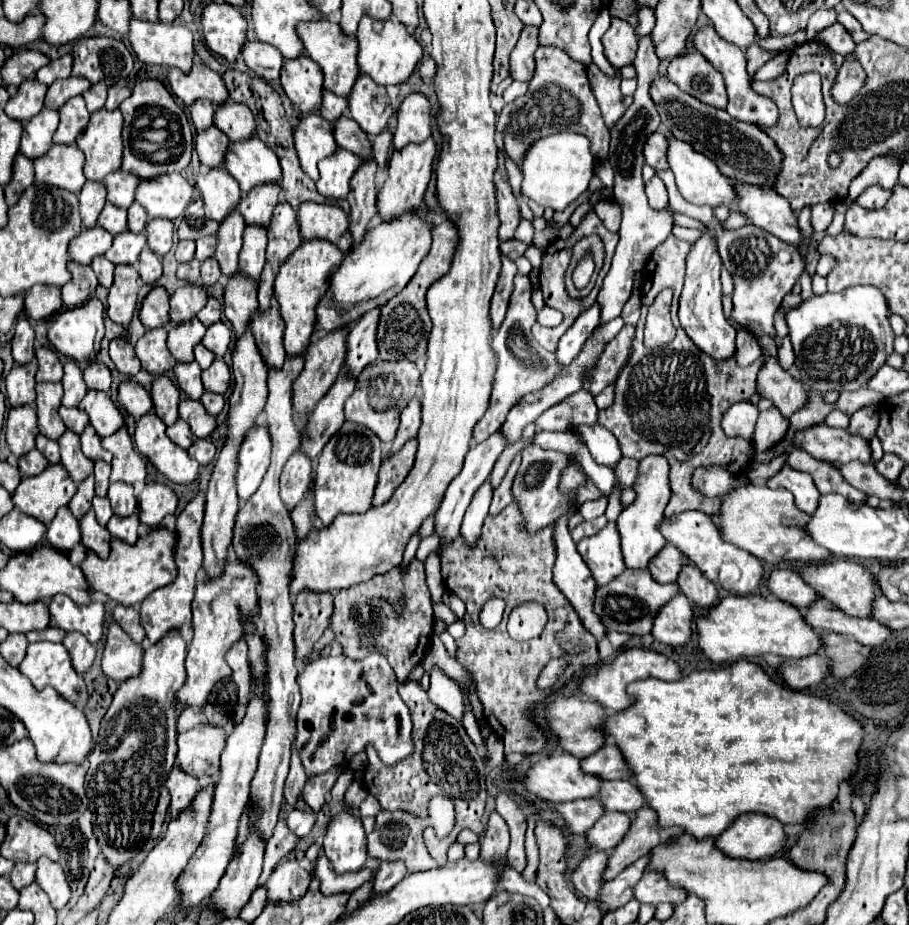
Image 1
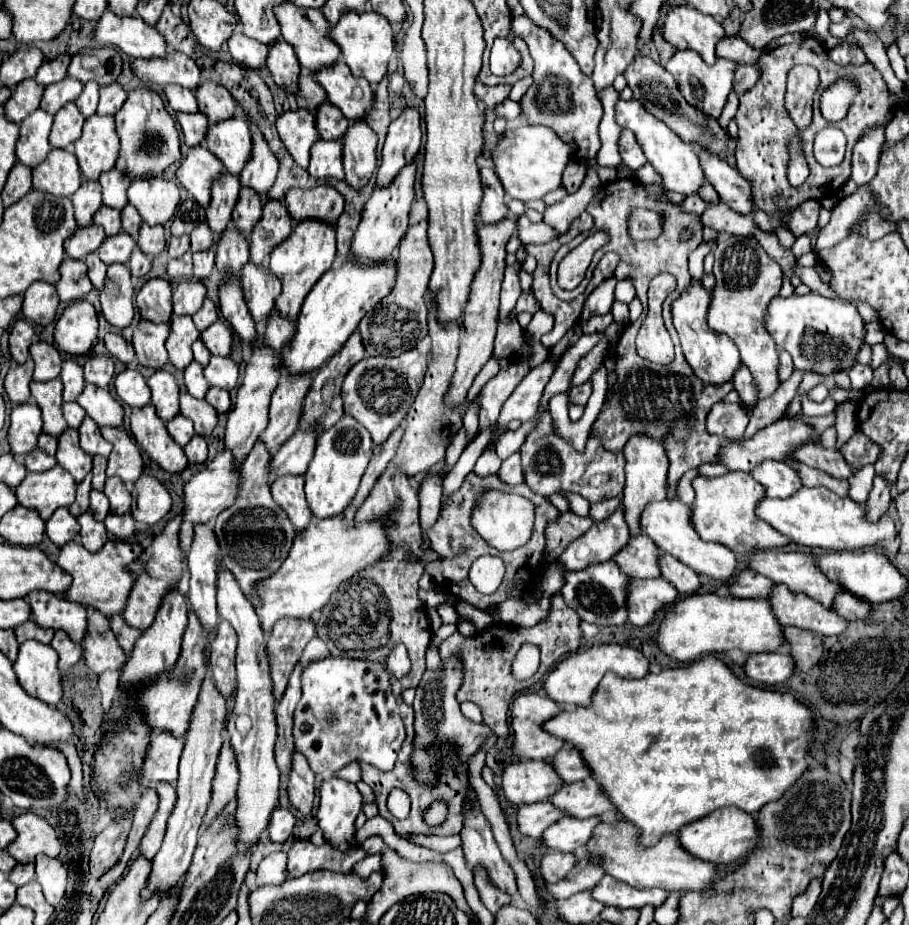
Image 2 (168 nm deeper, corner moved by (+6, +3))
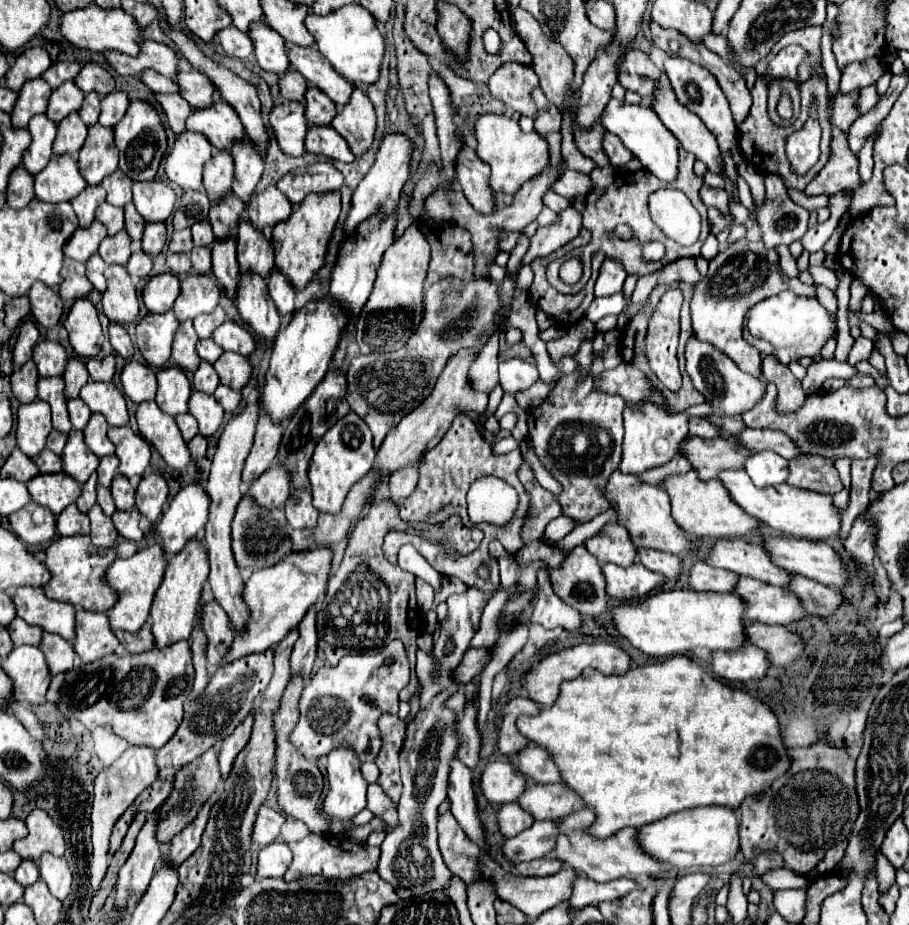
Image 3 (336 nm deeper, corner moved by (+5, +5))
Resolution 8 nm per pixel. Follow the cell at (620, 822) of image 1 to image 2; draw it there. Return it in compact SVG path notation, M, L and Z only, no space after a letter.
M562 817L562 821L552 823L544 833L542 833L542 845L548 849L558 849L562 853L572 853L578 847L584 847L586 841L592 835L592 829L600 823L600 817L592 819L572 819L572 817Z

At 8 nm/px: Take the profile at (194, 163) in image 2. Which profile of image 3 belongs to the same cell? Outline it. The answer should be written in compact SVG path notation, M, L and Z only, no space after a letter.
M185 131L185 135L177 135L177 141L167 155L165 173L179 187L199 191L203 165L211 157L213 145L205 139L205 135Z

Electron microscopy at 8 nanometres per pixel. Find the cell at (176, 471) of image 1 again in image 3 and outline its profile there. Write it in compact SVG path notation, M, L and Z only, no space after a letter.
M143 401L137 405L135 419L141 437L161 453L169 467L173 469L187 467L191 455L171 415L161 413L155 401Z

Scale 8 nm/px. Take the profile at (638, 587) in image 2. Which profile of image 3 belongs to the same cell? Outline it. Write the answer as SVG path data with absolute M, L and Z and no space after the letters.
M609 563L609 565L603 565L603 571L605 571L609 597L619 599L623 603L643 599L653 589L665 583L663 575L653 573L647 567L641 567L641 563L635 563L633 567L617 567Z

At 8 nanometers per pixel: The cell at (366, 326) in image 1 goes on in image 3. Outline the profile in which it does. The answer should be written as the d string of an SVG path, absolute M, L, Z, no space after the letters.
M331 369L327 371L325 379L317 385L317 389L309 395L309 399L303 401L301 407L297 407L295 415L289 419L285 431L283 431L283 441L279 447L279 461L283 465L287 465L287 469L293 475L293 487L307 487L307 467L313 455L313 447L317 445L317 439L321 439L321 435L325 435L325 431L329 427L333 427L333 423L337 423L337 419L343 419L349 413L349 405L345 401L345 387L347 387L347 379L345 379L345 369Z

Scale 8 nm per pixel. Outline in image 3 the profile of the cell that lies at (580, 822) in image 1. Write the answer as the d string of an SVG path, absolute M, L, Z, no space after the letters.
M519 803L501 805L501 809L499 809L499 813L497 813L497 819L499 819L501 833L503 833L505 837L519 835L521 831L529 829L529 827L533 825L533 821L535 821Z

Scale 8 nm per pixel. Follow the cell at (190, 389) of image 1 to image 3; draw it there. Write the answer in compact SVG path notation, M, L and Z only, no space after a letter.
M201 361L199 369L193 373L193 389L211 395L217 385L219 385L219 377L217 377L213 365L207 361Z

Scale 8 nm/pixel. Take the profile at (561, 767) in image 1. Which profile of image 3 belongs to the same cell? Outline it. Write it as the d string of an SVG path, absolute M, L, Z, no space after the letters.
M489 763L481 775L481 791L493 803L517 801L529 785L529 777L511 763Z

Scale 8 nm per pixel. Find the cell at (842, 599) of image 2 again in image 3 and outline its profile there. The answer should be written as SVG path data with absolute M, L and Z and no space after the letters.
M793 575L789 589L797 593L799 599L805 603L805 609L817 617L833 615L847 601L843 593L823 583L815 583L813 579L805 579L801 575Z

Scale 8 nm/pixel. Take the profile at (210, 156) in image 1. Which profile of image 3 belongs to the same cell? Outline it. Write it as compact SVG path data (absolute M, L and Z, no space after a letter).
M157 95L157 101L161 103L165 115L167 115L167 123L169 127L181 135L187 131L185 121L189 119L189 115L193 113L193 107L189 107L189 103L181 97L181 95Z

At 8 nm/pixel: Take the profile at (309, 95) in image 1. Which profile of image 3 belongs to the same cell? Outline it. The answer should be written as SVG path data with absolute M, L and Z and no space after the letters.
M257 23L257 27L249 31L249 37L253 39L259 67L277 73L279 77L285 75L289 69L285 39L281 39L281 35L277 35L277 31L273 31L267 23Z

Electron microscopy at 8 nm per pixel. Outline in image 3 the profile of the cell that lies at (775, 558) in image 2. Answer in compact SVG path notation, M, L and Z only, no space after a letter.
M743 537L737 539L717 539L711 555L705 559L713 567L729 569L739 575L747 575L777 587L789 587L789 571L775 565L765 547L755 543L745 543Z

